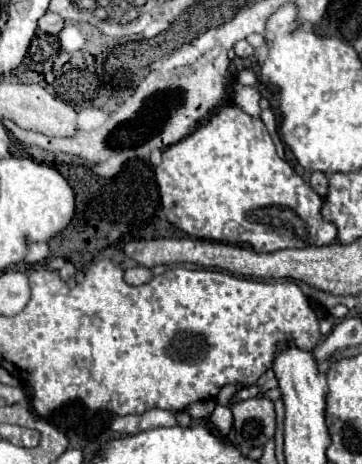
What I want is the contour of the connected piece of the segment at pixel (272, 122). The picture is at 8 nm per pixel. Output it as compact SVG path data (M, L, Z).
M271 109L262 110L260 116L262 122L266 124L266 130L270 132L270 136L276 147L277 155L284 159L285 158L285 144L282 142L278 132L278 119L276 113Z

